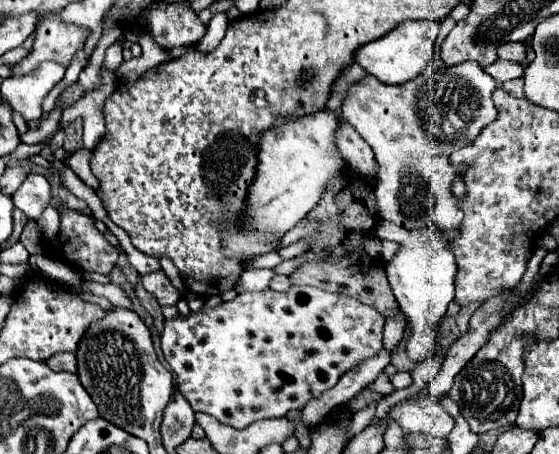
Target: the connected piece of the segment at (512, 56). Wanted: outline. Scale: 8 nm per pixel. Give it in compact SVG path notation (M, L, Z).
M522 41L504 43L504 45L498 47L498 57L500 59L508 59L508 61L516 61L516 63L522 63L522 61L526 61L526 45Z

